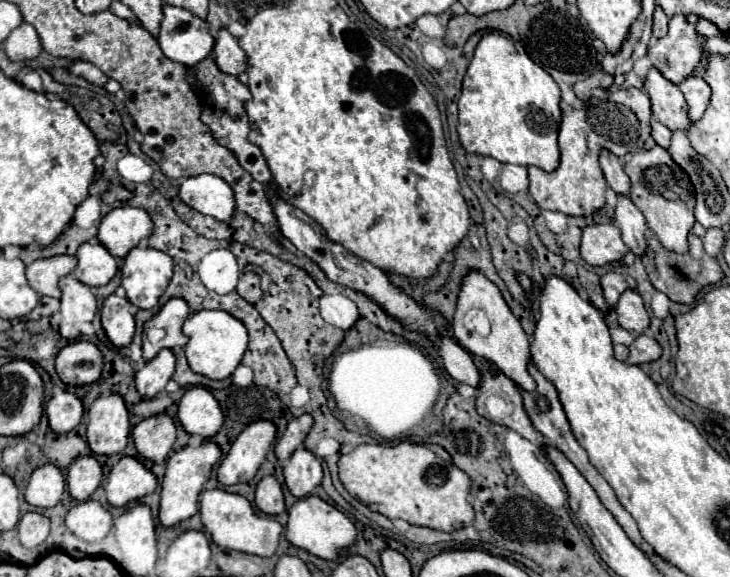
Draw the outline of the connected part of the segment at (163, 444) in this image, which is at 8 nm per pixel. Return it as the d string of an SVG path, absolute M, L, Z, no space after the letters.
M165 412L149 416L133 428L133 440L139 454L157 464L165 462L169 450L175 444L175 434L175 422Z

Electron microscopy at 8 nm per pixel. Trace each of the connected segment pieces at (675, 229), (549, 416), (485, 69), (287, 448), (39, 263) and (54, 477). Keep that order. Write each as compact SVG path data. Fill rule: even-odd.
M655 146L651 150L633 154L629 164L625 164L625 174L631 178L631 202L643 212L647 226L655 232L663 248L677 254L687 252L687 234L695 224L695 192L685 170L679 168L665 148Z
M531 360L529 362L529 366L527 366L527 370L529 370L529 374L533 376L533 380L535 380L535 384L537 384L537 388L535 390L523 390L519 384L517 384L517 388L519 388L519 392L521 392L521 396L523 396L523 408L525 408L525 412L527 412L527 416L531 418L531 422L535 424L535 428L547 438L547 442L551 444L551 446L555 446L555 448L559 448L575 466L577 466L577 470L587 478L587 482L595 488L595 492L597 492L597 496L601 498L601 502L605 504L605 508L615 516L615 520L621 524L621 528L627 532L627 536L643 550L643 552L647 552L647 554L651 554L653 552L653 548L641 538L641 534L639 534L639 528L637 528L637 524L635 524L635 520L631 518L631 514L619 504L619 500L617 500L617 496L615 496L615 492L613 492L613 488L603 480L603 476L599 476L599 472L593 468L593 464L589 462L589 458L587 458L587 452L585 452L585 448L575 440L575 434L573 434L573 430L571 430L571 426L569 426L569 420L567 420L567 416L565 416L565 412L563 412L563 406L561 406L561 400L559 400L559 396L557 396L557 388L553 386L553 382L551 380L547 380L541 372L539 372L539 368L537 368L537 364Z
M489 32L475 48L475 56L463 78L463 94L459 98L459 142L469 154L491 156L499 162L517 166L537 166L545 172L553 172L559 166L557 134L561 124L559 108L561 92L557 82L539 68L527 54L519 54L517 48L499 32Z
M303 414L303 416L299 416L299 418L293 418L293 420L287 424L285 432L279 436L277 444L275 444L275 456L277 456L279 460L289 458L289 456L295 452L295 448L303 446L303 440L305 440L305 436L309 434L311 426L313 426L313 416L311 416L311 414Z
M59 254L59 256L49 256L49 258L39 258L27 266L27 280L29 286L35 288L43 296L53 296L59 298L59 278L73 272L77 266L77 258L69 254Z
M45 464L31 474L25 490L25 500L37 508L51 508L59 504L63 492L65 492L63 472L55 464Z

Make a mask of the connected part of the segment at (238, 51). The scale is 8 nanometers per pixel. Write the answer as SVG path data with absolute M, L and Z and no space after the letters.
M225 28L219 32L219 36L215 40L213 56L215 56L215 64L225 74L239 76L239 74L243 74L247 70L245 50L239 46L237 38L233 38Z

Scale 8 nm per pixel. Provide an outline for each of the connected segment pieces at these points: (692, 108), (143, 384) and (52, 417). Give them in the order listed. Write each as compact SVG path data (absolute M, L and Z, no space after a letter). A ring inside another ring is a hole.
M691 76L683 84L679 84L679 88L685 94L685 100L689 104L689 118L699 120L711 100L709 84L701 76Z
M169 348L159 350L159 354L153 360L145 362L145 366L139 368L135 374L141 398L153 398L155 394L163 392L173 372L175 372L175 354Z
M65 388L53 392L53 398L47 402L45 414L49 418L49 426L55 432L69 432L73 430L83 418L83 402L81 398Z

